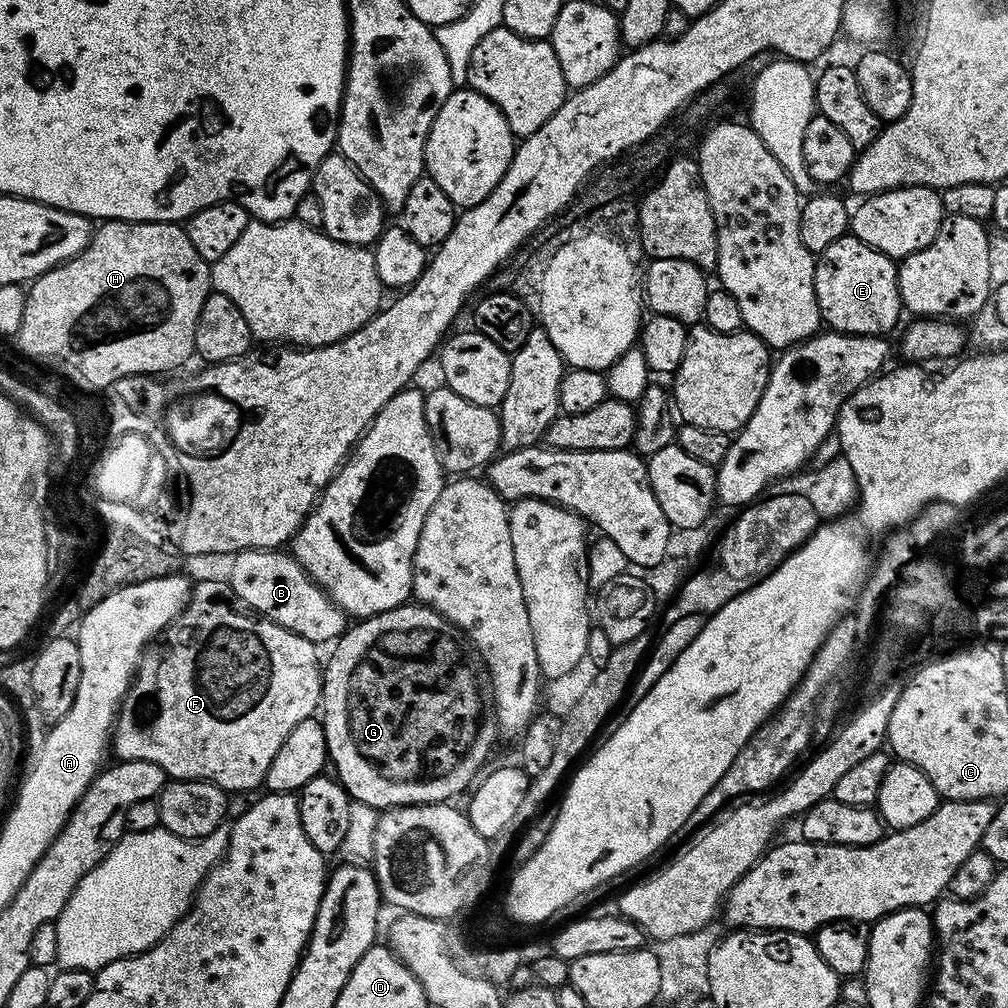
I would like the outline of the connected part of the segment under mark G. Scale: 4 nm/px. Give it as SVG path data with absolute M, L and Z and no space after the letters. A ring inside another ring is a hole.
M409 602L394 610L386 610L382 614L369 616L353 624L356 625L353 628L351 625L344 635L335 641L333 648L336 649L322 668L322 719L326 730L328 759L334 768L336 764L335 775L344 785L344 789L348 791L353 801L377 810L405 808L407 804L442 804L451 801L453 799L451 796L456 796L459 792L467 793L481 775L480 767L487 762L488 755L496 744L496 736L498 737L494 692L490 687L490 668L489 665L488 668L484 665L483 658L476 653L479 652L477 645L473 644L451 620L447 620L442 614L419 602ZM438 766L442 772L446 770L450 774L440 774L438 778L436 774Z

